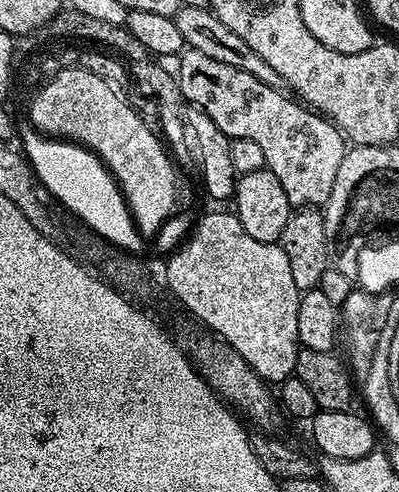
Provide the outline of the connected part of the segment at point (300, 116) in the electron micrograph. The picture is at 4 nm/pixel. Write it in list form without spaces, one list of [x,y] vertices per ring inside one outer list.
[[[183,49],[177,62],[176,77],[183,99],[189,105],[202,109],[212,120],[212,124],[216,124],[216,128],[220,128],[220,132],[224,132],[231,140],[236,138],[256,140],[256,144],[260,144],[261,150],[264,151],[266,169],[272,171],[276,180],[280,180],[284,192],[288,192],[291,207],[318,208],[326,203],[328,196],[332,196],[332,184],[336,184],[340,160],[344,160],[348,149],[347,139],[343,138],[330,119],[322,117],[309,106],[295,100],[289,93],[264,84],[264,80],[256,80],[252,72],[232,68],[232,64],[220,64],[220,60],[204,56],[204,52]]]

